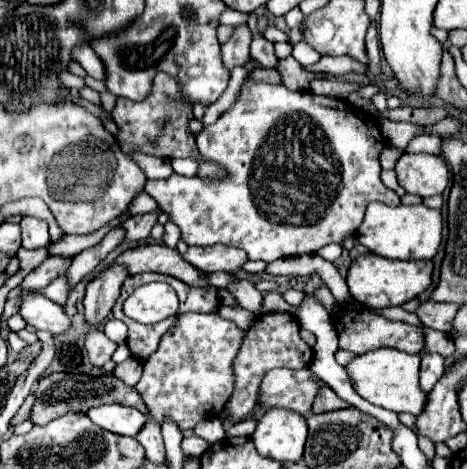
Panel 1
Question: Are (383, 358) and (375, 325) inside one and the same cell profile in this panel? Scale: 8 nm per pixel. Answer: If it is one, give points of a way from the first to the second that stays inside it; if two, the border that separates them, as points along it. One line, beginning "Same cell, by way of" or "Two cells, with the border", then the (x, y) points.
Two cells, with the border (357, 356), (381, 348), (394, 348), (398, 351), (404, 351), (404, 353), (421, 354)

